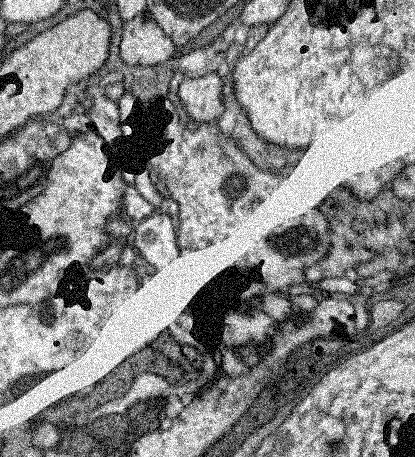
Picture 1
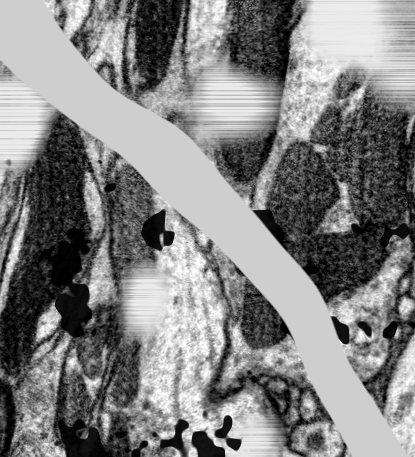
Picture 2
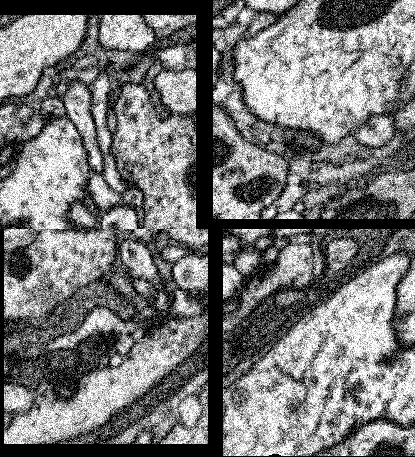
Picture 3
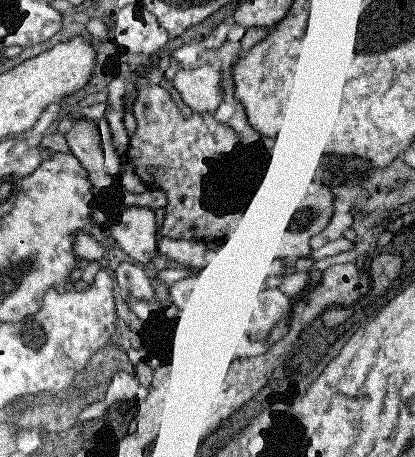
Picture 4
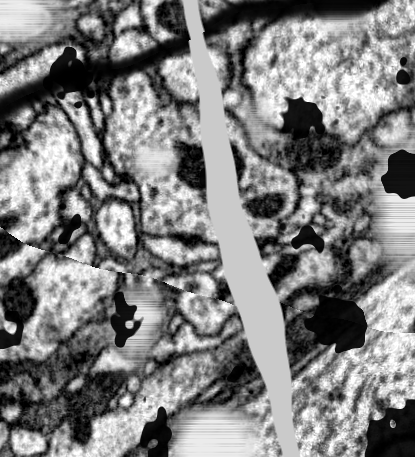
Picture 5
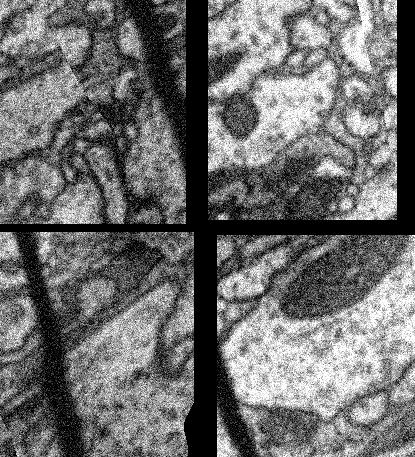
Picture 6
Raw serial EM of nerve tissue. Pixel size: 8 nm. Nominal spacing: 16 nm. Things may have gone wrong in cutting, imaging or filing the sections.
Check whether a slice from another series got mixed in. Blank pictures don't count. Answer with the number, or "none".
2

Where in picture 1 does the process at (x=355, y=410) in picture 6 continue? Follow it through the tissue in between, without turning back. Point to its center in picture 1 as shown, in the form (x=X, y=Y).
(x=414, y=180)

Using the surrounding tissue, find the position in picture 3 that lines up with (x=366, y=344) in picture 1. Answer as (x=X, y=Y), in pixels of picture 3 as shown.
(x=324, y=294)

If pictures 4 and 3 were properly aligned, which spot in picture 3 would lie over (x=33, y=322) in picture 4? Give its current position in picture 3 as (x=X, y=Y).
(x=22, y=253)

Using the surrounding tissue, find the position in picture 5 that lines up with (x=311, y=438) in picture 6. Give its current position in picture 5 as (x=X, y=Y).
(x=338, y=162)

